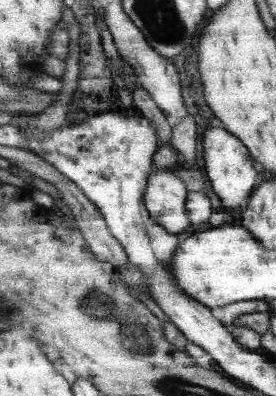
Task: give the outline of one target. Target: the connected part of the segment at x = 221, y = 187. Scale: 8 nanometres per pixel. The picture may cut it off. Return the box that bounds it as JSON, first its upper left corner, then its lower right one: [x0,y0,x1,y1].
[203,121,257,213]

